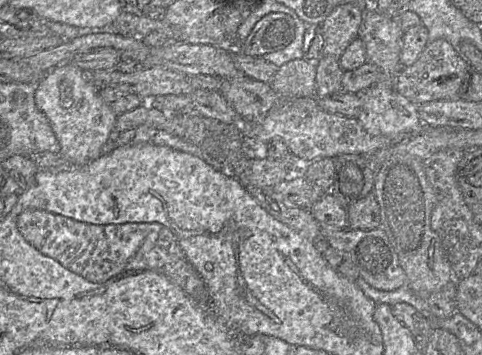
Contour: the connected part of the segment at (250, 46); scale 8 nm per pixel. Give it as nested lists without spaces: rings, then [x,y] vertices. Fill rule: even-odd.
[[[273,12],[263,16],[253,27],[248,37],[240,42],[241,53],[258,57],[273,53],[288,46],[295,35],[295,24],[291,16],[282,12]]]

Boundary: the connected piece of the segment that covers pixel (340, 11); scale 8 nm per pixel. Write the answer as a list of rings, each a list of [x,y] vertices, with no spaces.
[[[354,3],[340,4],[321,23],[324,39],[323,55],[337,59],[358,37],[363,11]]]

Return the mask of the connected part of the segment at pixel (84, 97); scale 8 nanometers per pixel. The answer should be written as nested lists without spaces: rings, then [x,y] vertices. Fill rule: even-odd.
[[[67,62],[45,72],[36,85],[36,106],[47,117],[59,142],[59,153],[69,167],[87,165],[105,153],[106,144],[115,130],[117,115],[100,97],[99,89],[91,82],[91,72]]]

